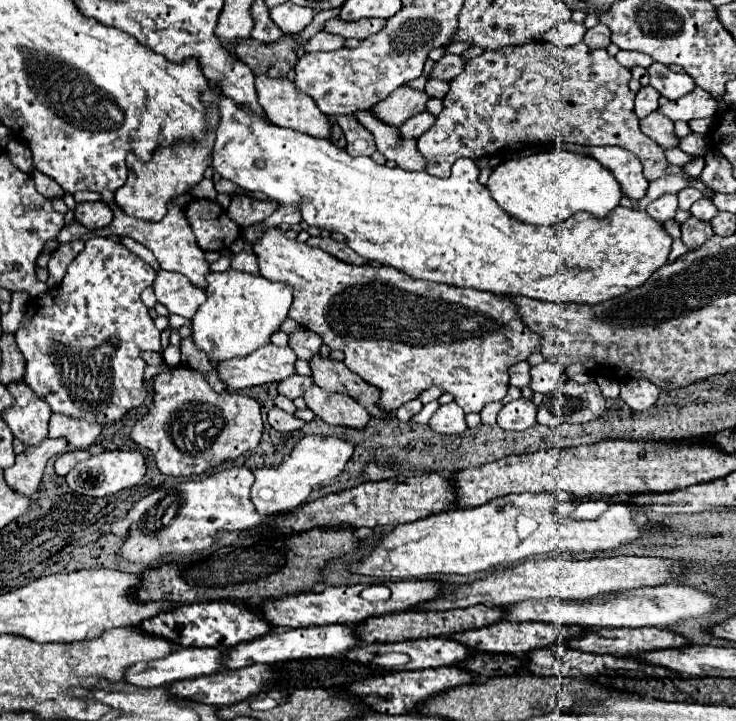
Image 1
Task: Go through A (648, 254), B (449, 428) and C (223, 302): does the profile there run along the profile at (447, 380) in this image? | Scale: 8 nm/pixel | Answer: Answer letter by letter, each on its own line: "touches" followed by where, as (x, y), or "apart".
A: touches (438, 282)
B: touches (459, 406)
C: touches (285, 285)

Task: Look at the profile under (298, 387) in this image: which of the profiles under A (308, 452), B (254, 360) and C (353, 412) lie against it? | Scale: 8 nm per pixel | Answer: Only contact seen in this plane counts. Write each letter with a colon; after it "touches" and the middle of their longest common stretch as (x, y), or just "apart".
A: apart
B: touches (286, 377)
C: touches (308, 389)

